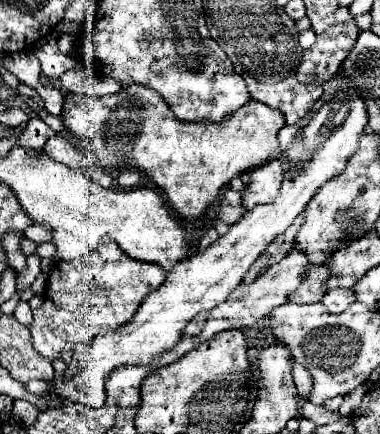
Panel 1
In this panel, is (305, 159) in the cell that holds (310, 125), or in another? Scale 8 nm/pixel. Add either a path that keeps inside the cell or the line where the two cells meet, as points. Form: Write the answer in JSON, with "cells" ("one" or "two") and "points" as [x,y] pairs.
{"cells":"one","points":[[311,142]]}

